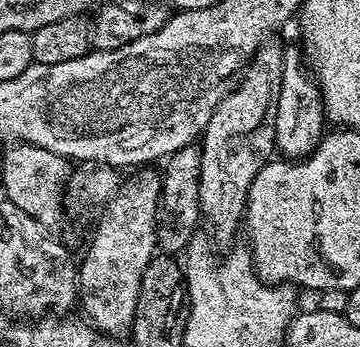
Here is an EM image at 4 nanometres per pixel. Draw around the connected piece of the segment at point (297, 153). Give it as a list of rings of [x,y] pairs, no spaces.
[[[287,50],[282,57],[282,80],[280,97],[276,105],[274,134],[277,154],[292,160],[307,159],[315,151],[328,123],[326,112],[322,109],[322,91],[318,88],[313,74],[304,66],[303,56],[295,51]]]

